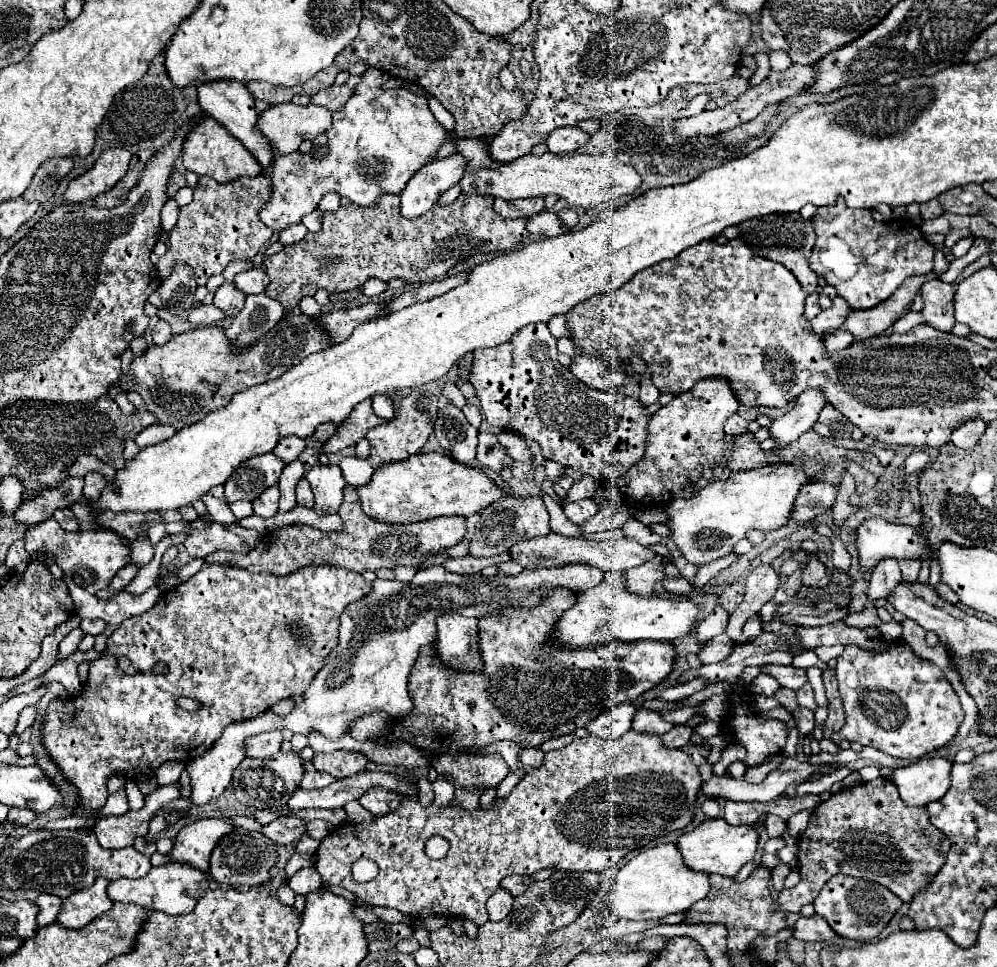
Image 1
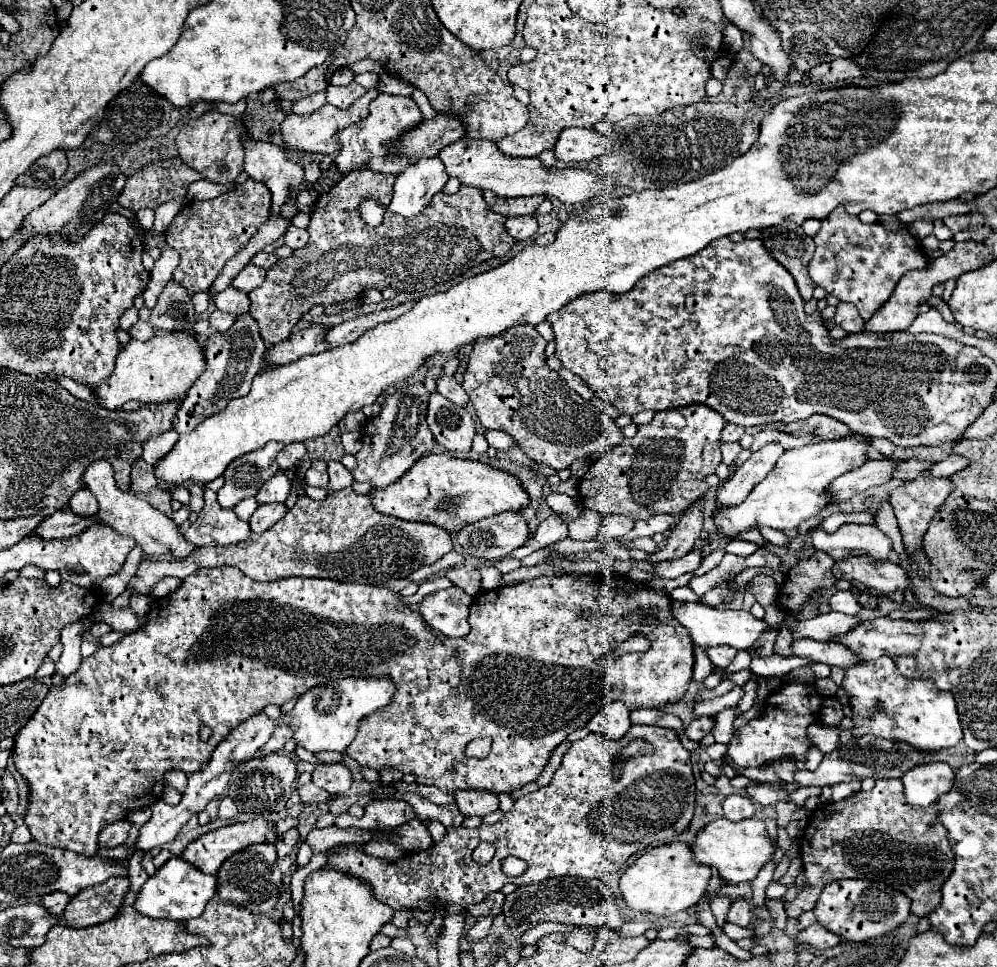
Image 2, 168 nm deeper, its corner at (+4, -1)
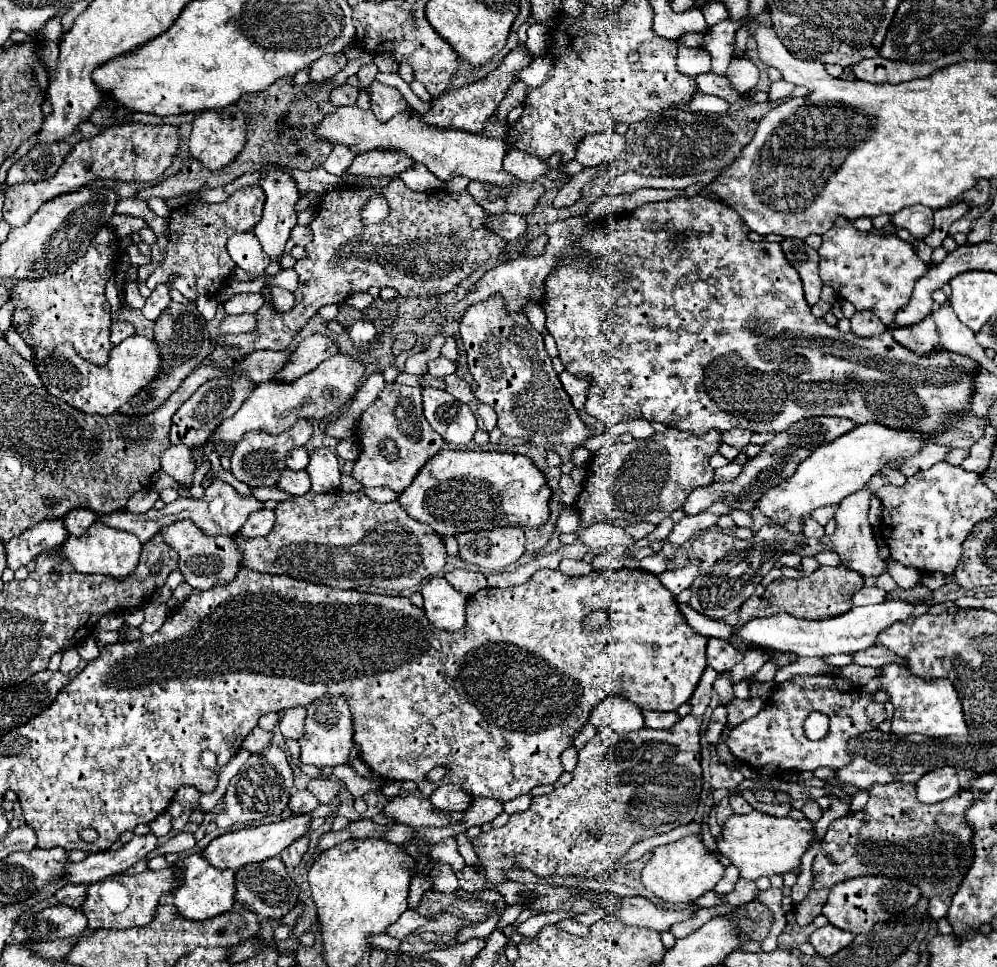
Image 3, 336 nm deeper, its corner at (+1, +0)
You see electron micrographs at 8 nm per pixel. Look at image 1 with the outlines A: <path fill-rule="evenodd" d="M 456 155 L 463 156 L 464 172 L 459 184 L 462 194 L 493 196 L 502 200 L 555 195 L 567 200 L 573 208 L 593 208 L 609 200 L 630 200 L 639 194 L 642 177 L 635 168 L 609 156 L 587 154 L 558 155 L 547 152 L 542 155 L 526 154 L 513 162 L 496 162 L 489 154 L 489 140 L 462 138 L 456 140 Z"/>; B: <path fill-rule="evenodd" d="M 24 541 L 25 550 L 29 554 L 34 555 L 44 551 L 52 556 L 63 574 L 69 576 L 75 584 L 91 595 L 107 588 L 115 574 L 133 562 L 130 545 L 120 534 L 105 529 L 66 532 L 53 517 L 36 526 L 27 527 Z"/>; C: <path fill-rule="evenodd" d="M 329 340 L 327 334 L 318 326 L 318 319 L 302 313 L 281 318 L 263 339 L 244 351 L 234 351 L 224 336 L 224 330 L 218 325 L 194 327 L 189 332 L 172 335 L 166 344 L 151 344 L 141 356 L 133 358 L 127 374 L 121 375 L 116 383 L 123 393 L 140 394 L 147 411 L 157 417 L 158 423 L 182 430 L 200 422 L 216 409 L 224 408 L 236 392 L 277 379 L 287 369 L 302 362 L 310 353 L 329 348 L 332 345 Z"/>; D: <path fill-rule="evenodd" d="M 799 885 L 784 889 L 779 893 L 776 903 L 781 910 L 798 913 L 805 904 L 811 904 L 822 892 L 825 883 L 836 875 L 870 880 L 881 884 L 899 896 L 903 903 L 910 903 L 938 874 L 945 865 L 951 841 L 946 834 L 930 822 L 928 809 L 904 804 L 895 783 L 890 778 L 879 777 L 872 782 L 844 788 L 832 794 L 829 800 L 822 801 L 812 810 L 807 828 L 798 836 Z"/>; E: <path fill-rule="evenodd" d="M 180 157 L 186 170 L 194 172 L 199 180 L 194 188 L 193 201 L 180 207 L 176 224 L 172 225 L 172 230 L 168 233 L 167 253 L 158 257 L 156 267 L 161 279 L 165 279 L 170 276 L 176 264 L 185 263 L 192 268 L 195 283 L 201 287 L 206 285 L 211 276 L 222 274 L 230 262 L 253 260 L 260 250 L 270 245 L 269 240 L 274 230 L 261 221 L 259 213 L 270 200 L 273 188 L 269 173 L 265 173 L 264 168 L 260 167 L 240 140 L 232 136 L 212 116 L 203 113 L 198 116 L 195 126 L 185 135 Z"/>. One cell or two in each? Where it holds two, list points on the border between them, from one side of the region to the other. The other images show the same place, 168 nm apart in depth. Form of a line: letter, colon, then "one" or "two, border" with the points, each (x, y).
A: one
B: one
C: one
D: one
E: two, border (264, 172), (251, 176), (236, 177), (225, 183), (220, 183), (207, 175), (199, 177)

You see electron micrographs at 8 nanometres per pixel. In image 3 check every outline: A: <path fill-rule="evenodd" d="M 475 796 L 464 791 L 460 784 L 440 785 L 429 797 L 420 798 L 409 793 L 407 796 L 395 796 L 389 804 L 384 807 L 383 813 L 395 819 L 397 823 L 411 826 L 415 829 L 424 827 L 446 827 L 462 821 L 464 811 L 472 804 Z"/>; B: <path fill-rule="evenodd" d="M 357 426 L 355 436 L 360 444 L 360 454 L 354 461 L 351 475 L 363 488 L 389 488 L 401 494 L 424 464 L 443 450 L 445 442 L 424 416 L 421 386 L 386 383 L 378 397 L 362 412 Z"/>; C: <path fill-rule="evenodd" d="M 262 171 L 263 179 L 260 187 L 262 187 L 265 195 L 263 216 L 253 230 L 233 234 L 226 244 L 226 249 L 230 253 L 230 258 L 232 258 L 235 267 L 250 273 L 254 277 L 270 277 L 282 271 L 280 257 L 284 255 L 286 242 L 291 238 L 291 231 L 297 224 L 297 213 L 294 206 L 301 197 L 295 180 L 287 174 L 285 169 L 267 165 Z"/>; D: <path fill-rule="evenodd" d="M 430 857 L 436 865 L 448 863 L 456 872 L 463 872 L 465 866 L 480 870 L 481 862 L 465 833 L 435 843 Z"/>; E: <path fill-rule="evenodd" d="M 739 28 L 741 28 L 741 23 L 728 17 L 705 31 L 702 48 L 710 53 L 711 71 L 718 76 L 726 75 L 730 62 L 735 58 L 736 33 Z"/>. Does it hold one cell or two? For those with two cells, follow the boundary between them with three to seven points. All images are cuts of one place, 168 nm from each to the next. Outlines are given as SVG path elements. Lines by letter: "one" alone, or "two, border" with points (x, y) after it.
A: two, border (429, 797), (428, 799), (440, 809), (463, 811)
B: one
C: two, border (253, 230), (258, 243), (269, 258), (269, 264), (263, 272), (264, 275)
D: two, border (455, 837), (457, 851), (464, 860), (465, 865)
E: one

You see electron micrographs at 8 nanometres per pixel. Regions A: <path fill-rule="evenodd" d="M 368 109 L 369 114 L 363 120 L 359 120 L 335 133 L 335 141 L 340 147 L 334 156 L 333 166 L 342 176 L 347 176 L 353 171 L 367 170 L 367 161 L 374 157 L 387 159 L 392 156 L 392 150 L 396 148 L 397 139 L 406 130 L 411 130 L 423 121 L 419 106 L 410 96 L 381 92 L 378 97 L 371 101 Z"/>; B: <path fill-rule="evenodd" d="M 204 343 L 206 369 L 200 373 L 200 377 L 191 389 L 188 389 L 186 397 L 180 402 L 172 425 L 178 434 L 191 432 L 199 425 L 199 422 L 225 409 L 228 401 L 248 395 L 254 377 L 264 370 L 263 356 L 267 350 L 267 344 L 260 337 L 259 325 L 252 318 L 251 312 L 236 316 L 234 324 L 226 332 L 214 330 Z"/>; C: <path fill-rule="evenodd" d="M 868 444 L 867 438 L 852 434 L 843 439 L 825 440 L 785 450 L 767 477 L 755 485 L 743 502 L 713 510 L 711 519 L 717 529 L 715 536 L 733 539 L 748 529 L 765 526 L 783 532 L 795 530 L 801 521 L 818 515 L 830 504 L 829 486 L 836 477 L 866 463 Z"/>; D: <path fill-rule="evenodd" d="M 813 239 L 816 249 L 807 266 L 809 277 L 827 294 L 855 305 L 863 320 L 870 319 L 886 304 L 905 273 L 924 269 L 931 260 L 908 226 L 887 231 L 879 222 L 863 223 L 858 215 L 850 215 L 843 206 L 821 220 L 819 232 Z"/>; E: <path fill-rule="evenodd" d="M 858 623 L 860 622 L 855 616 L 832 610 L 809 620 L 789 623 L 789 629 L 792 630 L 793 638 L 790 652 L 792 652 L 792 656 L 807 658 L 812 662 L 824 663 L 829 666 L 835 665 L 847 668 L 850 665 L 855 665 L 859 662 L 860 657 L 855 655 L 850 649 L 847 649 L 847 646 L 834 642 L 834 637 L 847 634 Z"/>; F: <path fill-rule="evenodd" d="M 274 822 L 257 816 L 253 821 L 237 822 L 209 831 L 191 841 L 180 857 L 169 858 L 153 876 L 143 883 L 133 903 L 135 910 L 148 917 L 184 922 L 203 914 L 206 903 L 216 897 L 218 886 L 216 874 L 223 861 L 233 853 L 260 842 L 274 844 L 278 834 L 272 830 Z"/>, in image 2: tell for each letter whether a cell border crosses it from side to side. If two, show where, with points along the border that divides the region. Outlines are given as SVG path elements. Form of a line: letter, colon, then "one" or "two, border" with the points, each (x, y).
A: one
B: one
C: one
D: one
E: two, border (793, 640), (802, 638), (833, 640)
F: two, border (180, 857), (194, 864), (203, 872), (215, 875)

